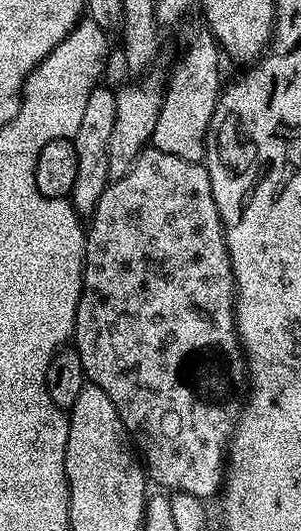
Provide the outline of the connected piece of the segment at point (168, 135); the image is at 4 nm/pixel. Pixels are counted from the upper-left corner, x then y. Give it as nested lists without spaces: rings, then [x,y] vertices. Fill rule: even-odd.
[[[204,33],[192,41],[191,48],[171,71],[171,80],[163,91],[163,104],[151,134],[150,146],[161,153],[173,153],[173,157],[181,157],[181,161],[204,162],[209,151],[211,118],[221,94],[219,59],[221,48],[210,34]]]

